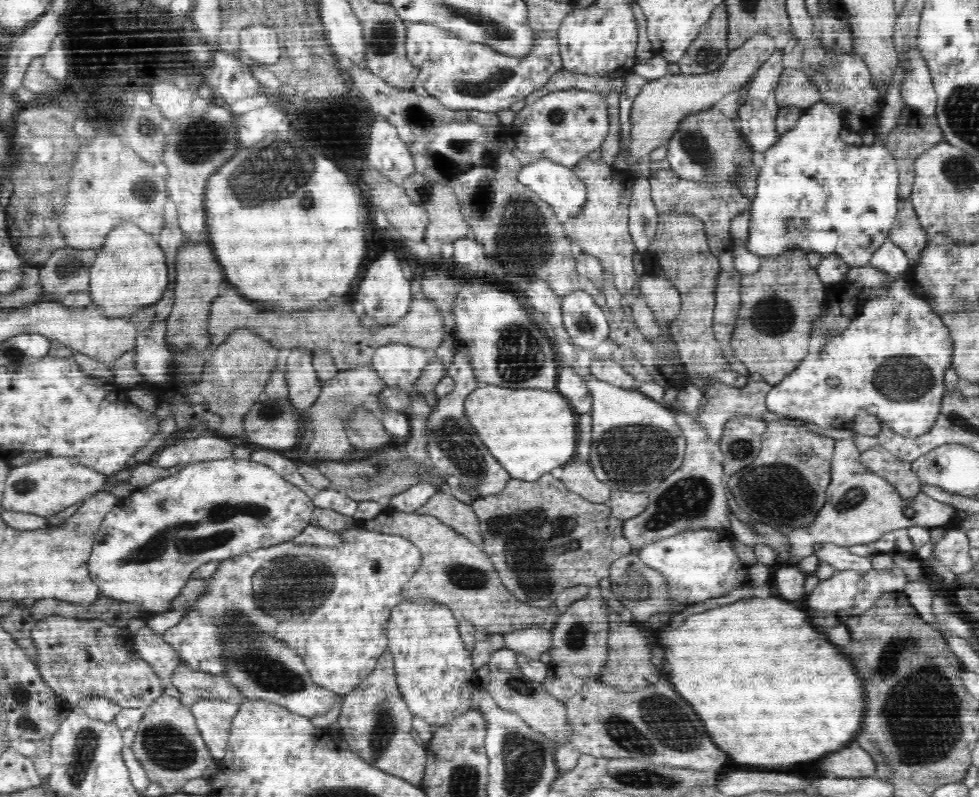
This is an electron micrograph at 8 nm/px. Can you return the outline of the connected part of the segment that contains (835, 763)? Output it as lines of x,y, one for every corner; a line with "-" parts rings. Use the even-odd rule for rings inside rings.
852,744
852,748
844,748
844,752
834,752
824,762
820,762
820,770
826,777
874,777
876,764
868,752
864,752
860,746

